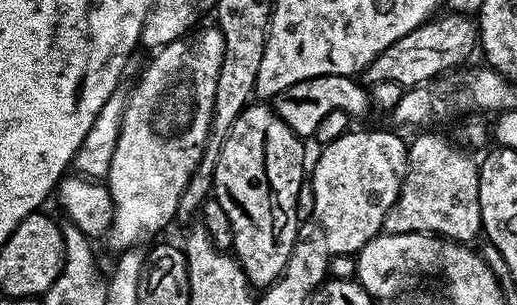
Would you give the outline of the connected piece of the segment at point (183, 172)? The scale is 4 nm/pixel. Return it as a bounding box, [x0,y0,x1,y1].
[104,27,224,251]

